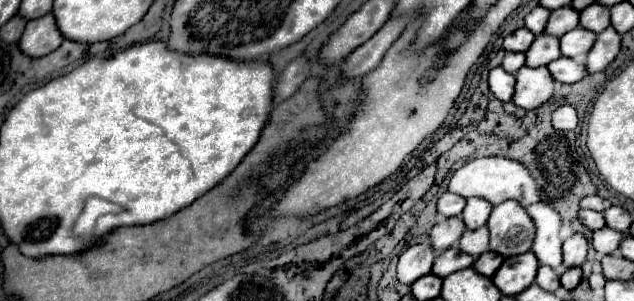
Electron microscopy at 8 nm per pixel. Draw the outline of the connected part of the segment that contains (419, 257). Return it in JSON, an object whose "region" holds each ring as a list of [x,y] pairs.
{"region":[[[413,245],[409,247],[397,263],[397,279],[403,285],[415,283],[419,277],[431,273],[431,265],[435,261],[433,249],[429,245]]]}

